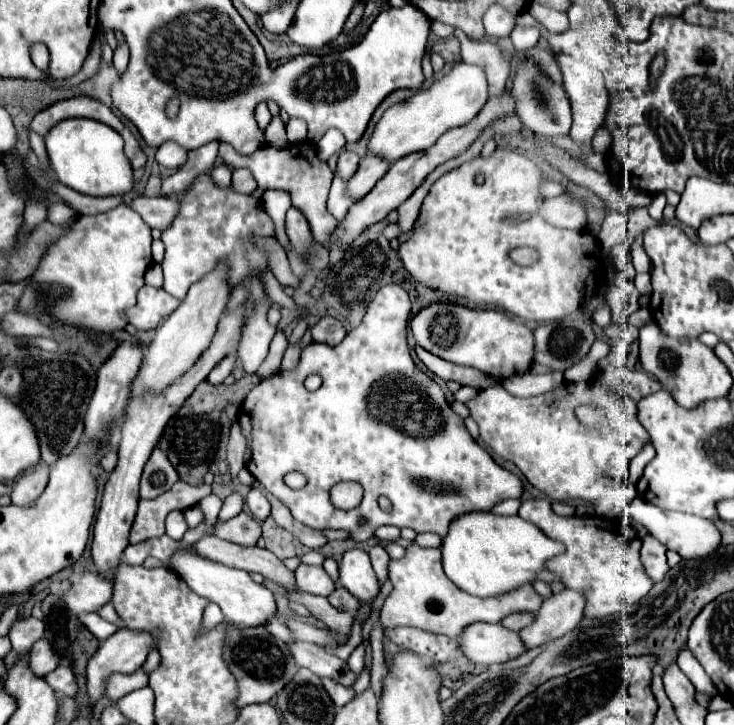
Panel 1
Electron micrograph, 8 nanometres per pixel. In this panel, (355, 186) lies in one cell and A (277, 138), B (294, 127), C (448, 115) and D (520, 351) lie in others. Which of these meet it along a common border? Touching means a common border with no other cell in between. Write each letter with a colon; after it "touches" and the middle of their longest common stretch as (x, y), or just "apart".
A: apart
B: apart
C: touches (379, 156)
D: apart

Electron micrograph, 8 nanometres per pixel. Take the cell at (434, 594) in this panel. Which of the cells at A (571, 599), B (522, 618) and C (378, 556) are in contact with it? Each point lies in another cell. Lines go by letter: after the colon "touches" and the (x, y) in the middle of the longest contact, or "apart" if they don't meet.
A: touches (540, 606)
B: touches (515, 613)
C: touches (387, 568)

